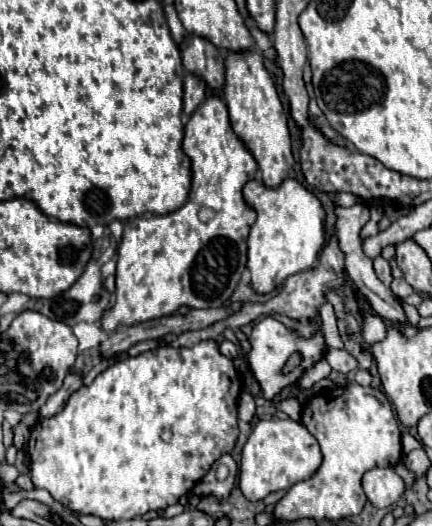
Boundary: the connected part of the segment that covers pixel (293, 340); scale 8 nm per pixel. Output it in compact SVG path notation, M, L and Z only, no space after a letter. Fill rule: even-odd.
M264 318L264 320L256 322L248 340L250 340L250 352L246 354L246 362L248 362L254 378L260 382L260 388L262 388L262 394L266 400L272 400L278 392L282 392L282 388L294 384L306 368L310 368L316 360L320 360L322 358L322 346L324 346L322 332L312 336L310 340L302 340L302 338L290 334L290 330L286 330L286 326L274 318ZM292 354L300 354L302 362L292 372L282 374L282 368Z

